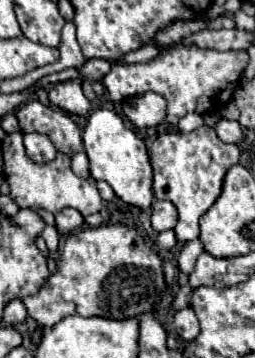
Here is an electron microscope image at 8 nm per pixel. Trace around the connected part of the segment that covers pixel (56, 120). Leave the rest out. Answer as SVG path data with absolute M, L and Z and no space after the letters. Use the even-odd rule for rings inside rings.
M27 101L17 111L21 133L43 133L47 135L59 153L73 157L83 151L79 125L63 111L53 111L49 105L39 101Z

